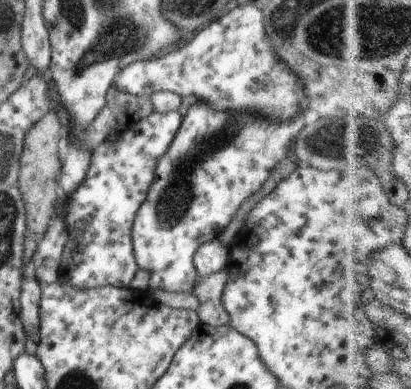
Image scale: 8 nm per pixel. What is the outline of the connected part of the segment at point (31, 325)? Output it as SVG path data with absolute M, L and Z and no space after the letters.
M22 278L20 307L22 325L26 334L35 340L38 346L38 330L40 327L40 300L42 286L37 279Z

